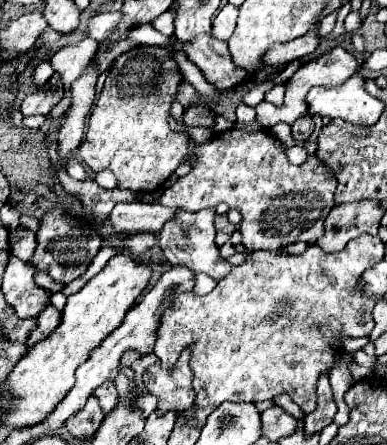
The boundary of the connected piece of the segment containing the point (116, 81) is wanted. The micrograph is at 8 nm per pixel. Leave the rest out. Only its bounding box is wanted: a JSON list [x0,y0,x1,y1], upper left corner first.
[80,46,190,192]

